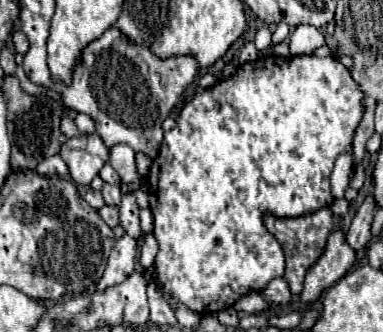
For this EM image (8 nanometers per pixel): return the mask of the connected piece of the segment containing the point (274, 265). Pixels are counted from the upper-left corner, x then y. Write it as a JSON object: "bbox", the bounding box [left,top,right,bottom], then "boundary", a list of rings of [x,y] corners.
{"bbox":[149,54,363,314],"boundary":[[[315,54],[311,56],[267,56],[259,58],[255,62],[247,62],[239,66],[229,78],[219,80],[213,90],[205,90],[195,94],[195,98],[181,110],[177,126],[169,132],[165,132],[165,138],[159,148],[159,156],[153,160],[151,170],[149,170],[149,204],[151,212],[155,218],[155,238],[159,242],[159,254],[155,258],[155,274],[157,274],[157,284],[163,290],[165,298],[169,300],[171,308],[177,306],[177,302],[183,302],[187,308],[191,308],[197,314],[209,314],[209,312],[219,312],[223,308],[233,306],[241,296],[249,292],[259,292],[267,286],[269,280],[277,278],[285,270],[285,258],[279,242],[267,232],[263,226],[263,216],[273,214],[273,216],[303,216],[317,212],[325,206],[333,204],[331,196],[331,186],[329,186],[329,176],[333,170],[333,162],[339,154],[351,152],[351,142],[355,136],[355,130],[361,122],[363,116],[363,92],[359,90],[357,82],[351,78],[349,70],[335,60],[333,56],[319,58]]]}

